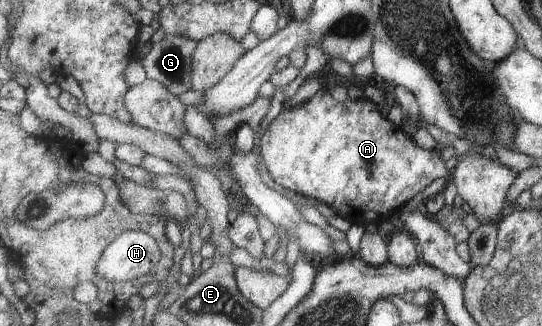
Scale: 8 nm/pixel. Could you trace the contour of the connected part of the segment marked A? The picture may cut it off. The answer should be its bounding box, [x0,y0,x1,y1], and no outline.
[259,86,452,225]

